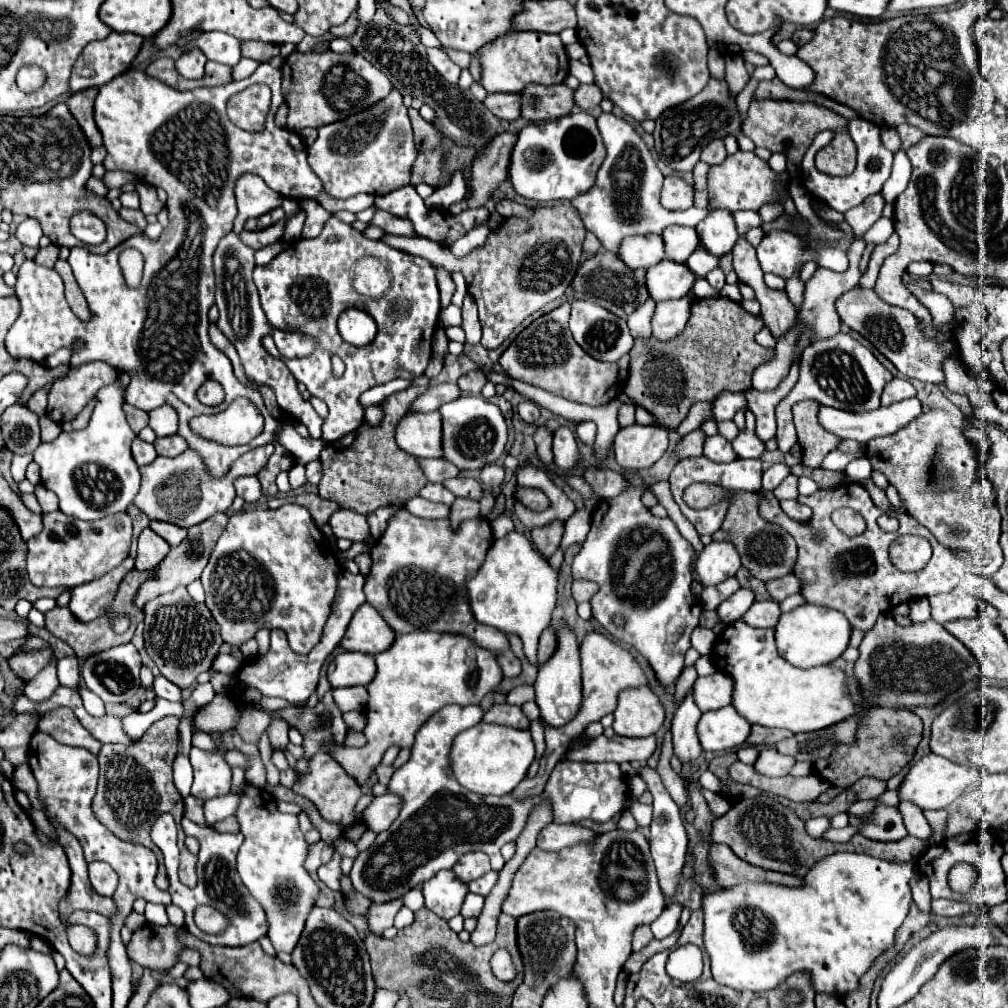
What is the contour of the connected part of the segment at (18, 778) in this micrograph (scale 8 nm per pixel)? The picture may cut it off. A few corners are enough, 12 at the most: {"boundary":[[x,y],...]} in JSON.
{"boundary":[[28,765],[14,769],[14,785],[30,797],[42,809],[36,797],[36,779]]}

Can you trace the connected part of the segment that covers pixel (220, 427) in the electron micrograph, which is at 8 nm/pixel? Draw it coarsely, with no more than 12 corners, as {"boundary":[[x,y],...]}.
{"boundary":[[238,397],[224,413],[194,417],[190,427],[224,445],[260,433],[262,415]]}

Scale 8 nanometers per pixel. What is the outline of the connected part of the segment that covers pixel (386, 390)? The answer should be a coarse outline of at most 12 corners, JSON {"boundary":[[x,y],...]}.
{"boundary":[[398,378],[360,396],[363,409],[404,390],[411,380]]}

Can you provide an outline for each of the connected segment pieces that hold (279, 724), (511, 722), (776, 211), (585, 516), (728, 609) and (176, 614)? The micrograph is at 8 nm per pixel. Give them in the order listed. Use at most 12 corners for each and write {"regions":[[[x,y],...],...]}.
{"regions":[[[272,721],[268,737],[272,747],[288,745],[286,721]],[[492,705],[486,723],[528,729],[530,721],[516,705]],[[764,203],[760,215],[764,223],[784,213],[780,203]],[[576,509],[566,523],[560,547],[582,544],[590,531],[590,513]],[[738,589],[722,601],[718,615],[734,623],[754,603],[752,589]],[[186,587],[144,605],[144,645],[190,687],[212,667],[220,625]]]}

